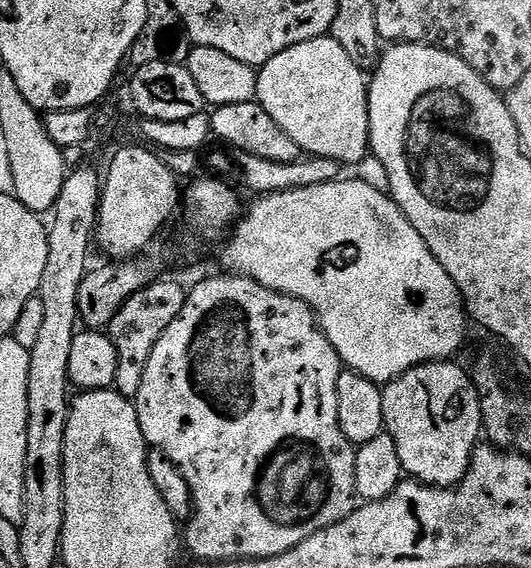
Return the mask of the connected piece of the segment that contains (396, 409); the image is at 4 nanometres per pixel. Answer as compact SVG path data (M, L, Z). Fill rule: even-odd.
M432 360L429 364L419 364L383 385L382 418L384 431L392 435L394 446L398 446L398 458L405 473L413 481L431 484L433 488L456 487L472 465L472 451L482 440L484 423L473 377L469 373L467 376L452 360Z

